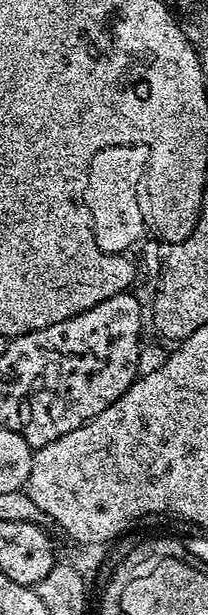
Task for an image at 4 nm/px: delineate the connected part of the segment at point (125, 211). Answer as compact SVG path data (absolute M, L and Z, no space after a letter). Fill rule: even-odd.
M143 145L112 146L91 156L85 177L85 212L93 227L95 244L108 254L125 254L145 234L146 211L143 198L137 193L145 178L145 169L151 166L149 148ZM142 210L142 211L141 211Z

